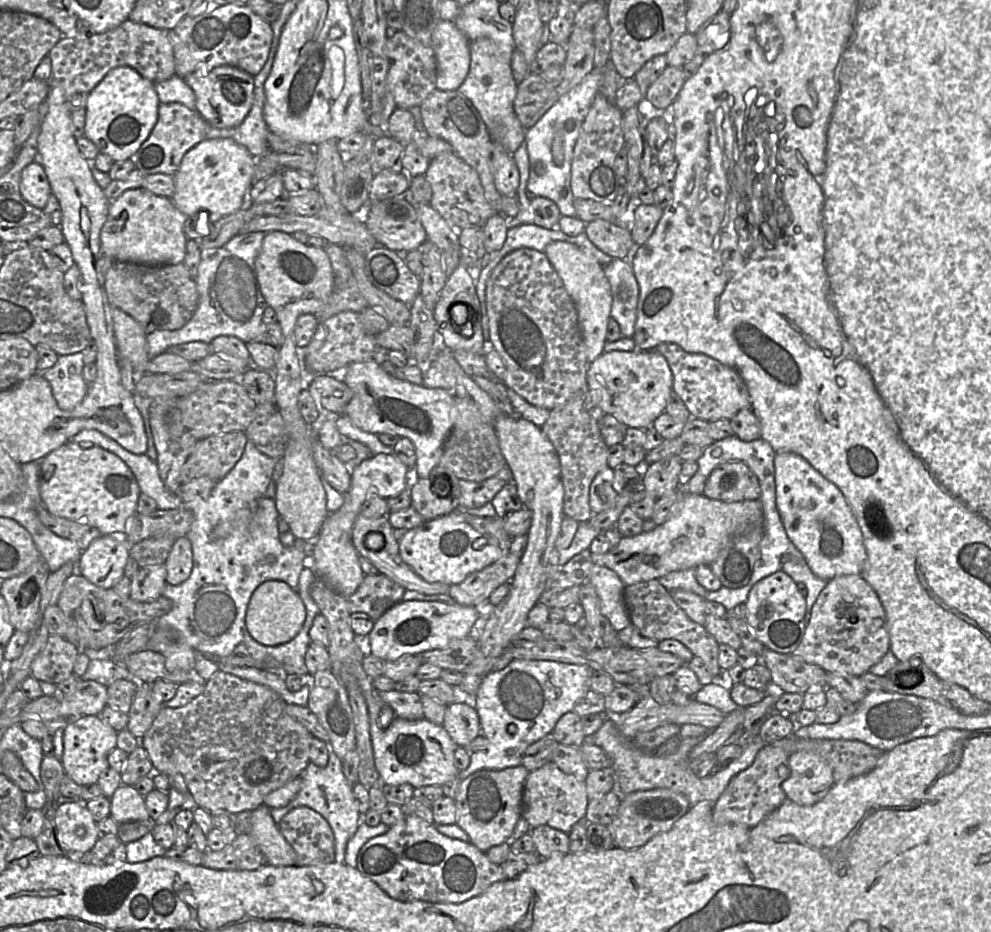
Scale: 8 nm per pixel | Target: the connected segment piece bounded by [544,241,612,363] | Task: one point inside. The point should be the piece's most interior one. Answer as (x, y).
(583, 277)

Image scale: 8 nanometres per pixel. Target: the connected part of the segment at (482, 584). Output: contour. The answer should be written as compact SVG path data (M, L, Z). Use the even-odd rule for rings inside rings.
M505 551L493 564L467 576L459 584L450 586L448 594L456 603L468 606L489 603L490 595L502 584L510 582L519 565L520 558Z

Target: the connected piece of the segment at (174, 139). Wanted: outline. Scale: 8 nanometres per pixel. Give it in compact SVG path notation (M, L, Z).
M160 103L155 126L133 156L135 169L144 175L174 175L185 153L207 139L208 128L209 123L196 110L190 110L180 103Z

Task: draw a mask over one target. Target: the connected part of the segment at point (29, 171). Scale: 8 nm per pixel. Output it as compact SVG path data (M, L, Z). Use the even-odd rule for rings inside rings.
M35 160L23 168L19 188L23 199L39 209L45 207L52 194L45 170Z

